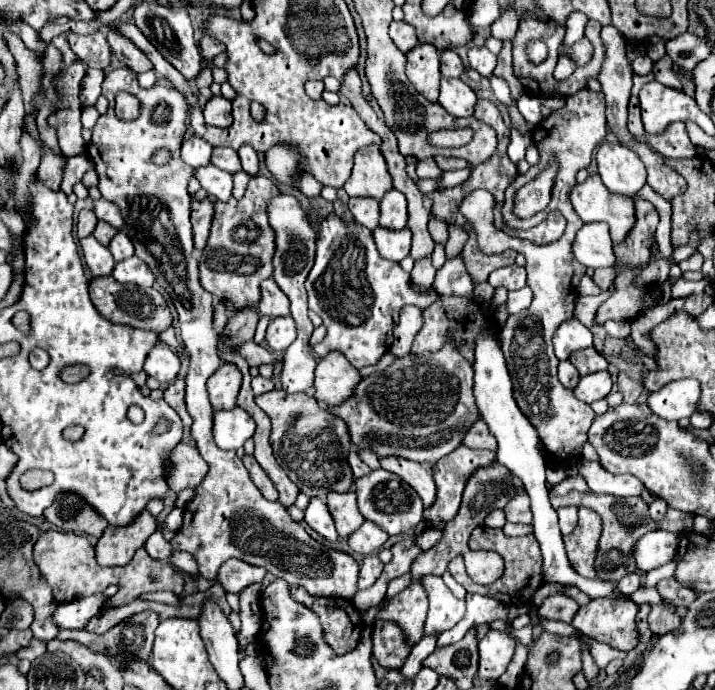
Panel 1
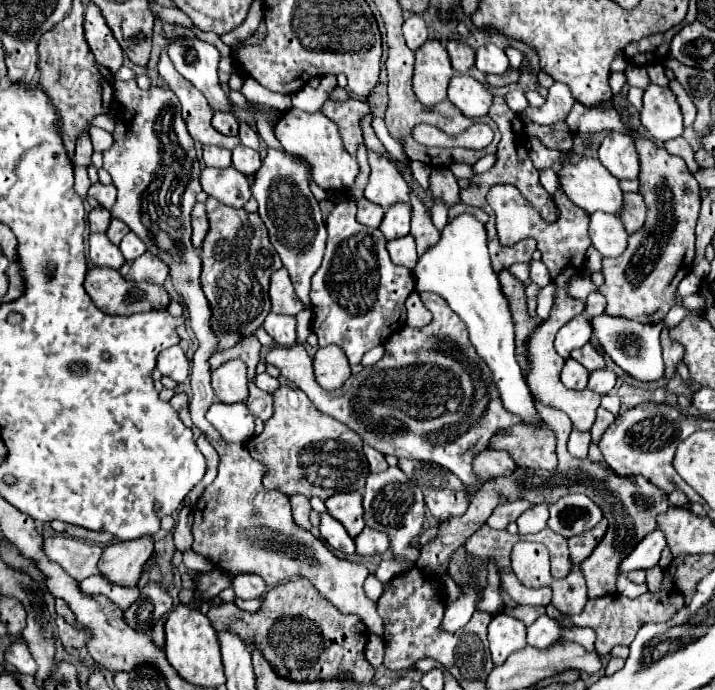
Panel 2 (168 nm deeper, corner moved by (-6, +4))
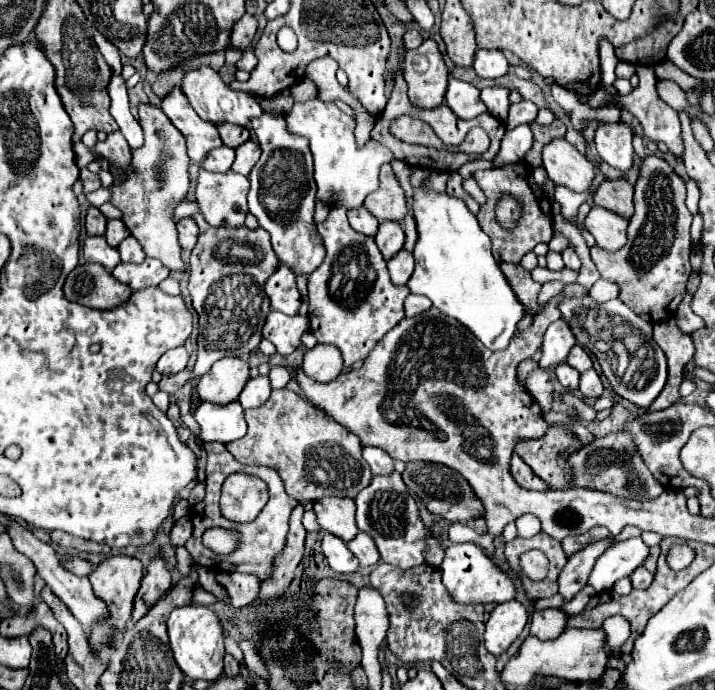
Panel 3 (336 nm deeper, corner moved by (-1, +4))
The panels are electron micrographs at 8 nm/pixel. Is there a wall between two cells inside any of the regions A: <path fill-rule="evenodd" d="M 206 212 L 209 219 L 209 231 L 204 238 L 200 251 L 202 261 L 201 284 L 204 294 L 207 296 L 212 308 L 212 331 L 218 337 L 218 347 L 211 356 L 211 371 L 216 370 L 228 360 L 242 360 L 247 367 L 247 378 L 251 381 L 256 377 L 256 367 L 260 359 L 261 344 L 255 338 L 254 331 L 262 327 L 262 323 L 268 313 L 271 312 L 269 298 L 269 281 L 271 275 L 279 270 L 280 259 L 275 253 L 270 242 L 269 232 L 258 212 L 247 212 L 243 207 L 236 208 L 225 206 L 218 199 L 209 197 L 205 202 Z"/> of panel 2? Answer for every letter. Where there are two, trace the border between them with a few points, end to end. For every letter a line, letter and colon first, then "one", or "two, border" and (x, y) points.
A: two, border (252, 335), (241, 337), (233, 345), (216, 352)

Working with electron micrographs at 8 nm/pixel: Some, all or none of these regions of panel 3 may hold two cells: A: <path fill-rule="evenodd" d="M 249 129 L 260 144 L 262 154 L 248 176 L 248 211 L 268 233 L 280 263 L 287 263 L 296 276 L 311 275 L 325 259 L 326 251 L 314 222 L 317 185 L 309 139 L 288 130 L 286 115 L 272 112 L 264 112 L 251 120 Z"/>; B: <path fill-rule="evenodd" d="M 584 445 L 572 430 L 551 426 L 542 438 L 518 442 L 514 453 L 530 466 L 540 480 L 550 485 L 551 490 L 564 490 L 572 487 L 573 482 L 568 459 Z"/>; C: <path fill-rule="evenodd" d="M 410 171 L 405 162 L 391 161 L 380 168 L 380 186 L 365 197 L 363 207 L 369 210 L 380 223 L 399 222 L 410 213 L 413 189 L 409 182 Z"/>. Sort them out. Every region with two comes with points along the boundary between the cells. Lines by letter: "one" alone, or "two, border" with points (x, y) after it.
A: one
B: one
C: two, border (390, 163), (399, 184), (408, 205)

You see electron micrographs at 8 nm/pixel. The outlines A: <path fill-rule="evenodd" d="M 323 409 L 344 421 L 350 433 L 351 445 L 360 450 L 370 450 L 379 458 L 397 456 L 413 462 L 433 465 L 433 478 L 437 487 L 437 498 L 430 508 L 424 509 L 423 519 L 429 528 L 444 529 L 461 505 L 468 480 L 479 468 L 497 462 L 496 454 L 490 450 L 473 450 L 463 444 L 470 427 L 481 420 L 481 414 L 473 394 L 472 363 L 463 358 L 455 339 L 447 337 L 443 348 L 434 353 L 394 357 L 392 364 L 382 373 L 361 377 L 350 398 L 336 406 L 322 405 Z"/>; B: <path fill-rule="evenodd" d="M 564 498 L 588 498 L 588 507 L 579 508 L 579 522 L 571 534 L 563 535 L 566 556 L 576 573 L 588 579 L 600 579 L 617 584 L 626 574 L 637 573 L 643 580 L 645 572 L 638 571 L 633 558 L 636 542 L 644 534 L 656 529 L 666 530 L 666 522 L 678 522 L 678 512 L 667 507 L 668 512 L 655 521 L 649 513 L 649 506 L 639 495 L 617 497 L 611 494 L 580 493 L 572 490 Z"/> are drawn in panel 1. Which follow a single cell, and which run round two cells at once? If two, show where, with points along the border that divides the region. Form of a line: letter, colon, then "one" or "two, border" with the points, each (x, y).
A: two, border (462, 443), (450, 453), (441, 457), (433, 465)
B: two, border (587, 508), (599, 517), (601, 523), (593, 562), (597, 578)

